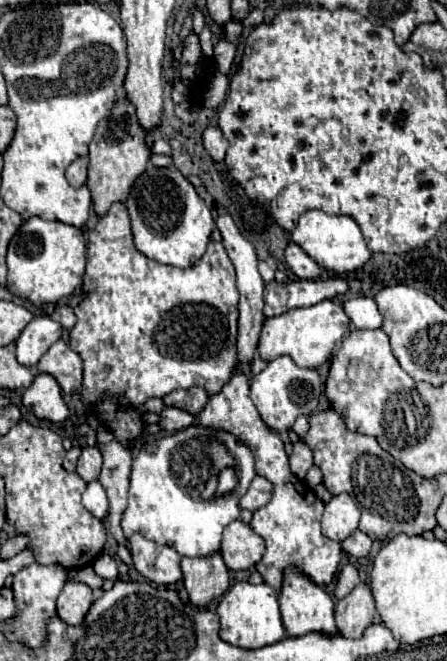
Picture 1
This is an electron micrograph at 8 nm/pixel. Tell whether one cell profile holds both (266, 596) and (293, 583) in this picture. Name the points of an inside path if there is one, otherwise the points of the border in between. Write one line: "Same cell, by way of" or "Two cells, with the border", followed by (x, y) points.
Two cells, with the border (279, 594), (278, 602), (280, 605), (280, 614), (283, 622), (283, 627), (286, 631), (286, 636)

